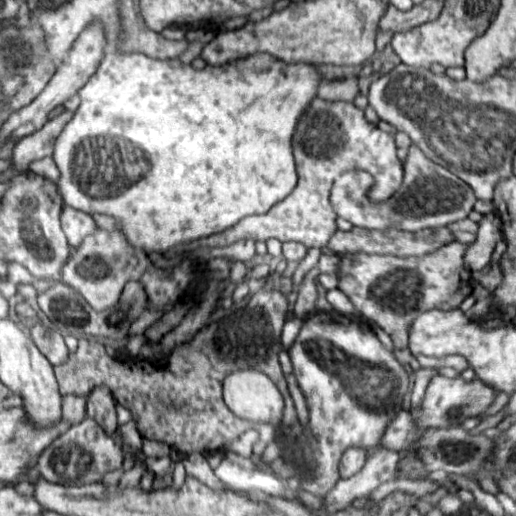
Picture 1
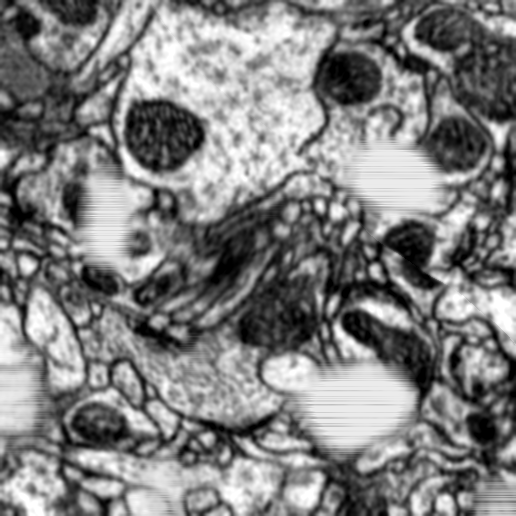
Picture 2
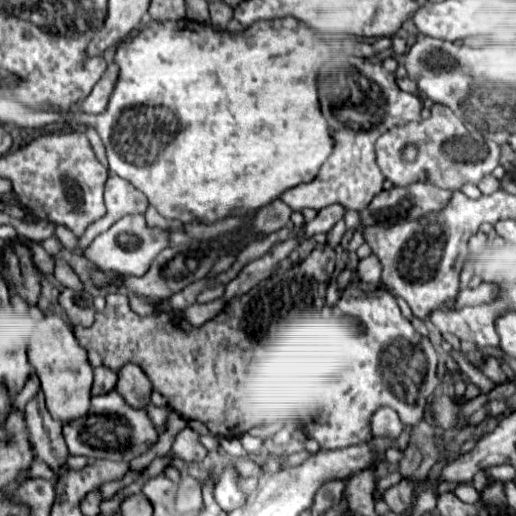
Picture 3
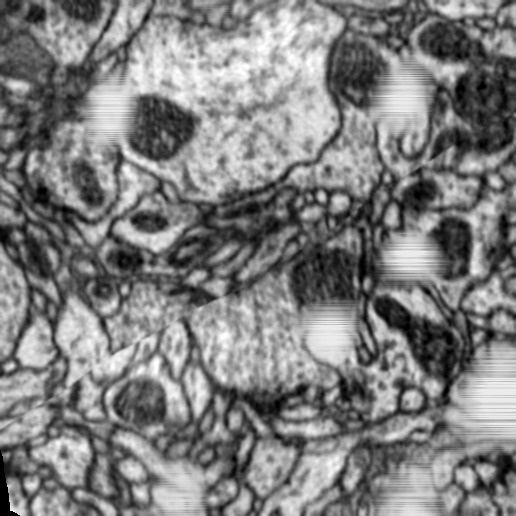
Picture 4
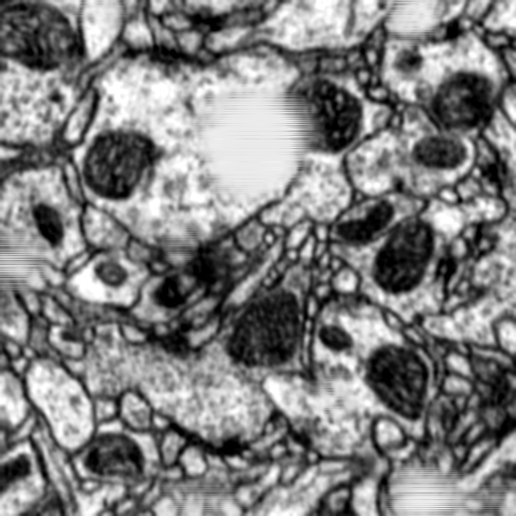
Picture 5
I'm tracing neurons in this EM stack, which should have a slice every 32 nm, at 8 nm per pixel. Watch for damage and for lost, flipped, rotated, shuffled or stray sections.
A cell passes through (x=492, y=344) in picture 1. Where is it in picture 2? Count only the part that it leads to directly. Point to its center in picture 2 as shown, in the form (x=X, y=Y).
(x=498, y=304)

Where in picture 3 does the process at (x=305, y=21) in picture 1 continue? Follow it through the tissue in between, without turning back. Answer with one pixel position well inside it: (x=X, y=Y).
(x=373, y=2)

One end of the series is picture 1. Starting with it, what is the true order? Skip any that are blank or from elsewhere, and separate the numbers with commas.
1, 2, 4, 3, 5

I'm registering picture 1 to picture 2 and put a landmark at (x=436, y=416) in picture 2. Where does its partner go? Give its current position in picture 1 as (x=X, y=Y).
(x=406, y=446)

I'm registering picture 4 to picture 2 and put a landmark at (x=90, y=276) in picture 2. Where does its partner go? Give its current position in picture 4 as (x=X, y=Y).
(x=114, y=259)

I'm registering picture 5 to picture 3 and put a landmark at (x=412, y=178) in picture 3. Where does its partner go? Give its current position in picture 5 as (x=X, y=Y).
(x=384, y=190)

